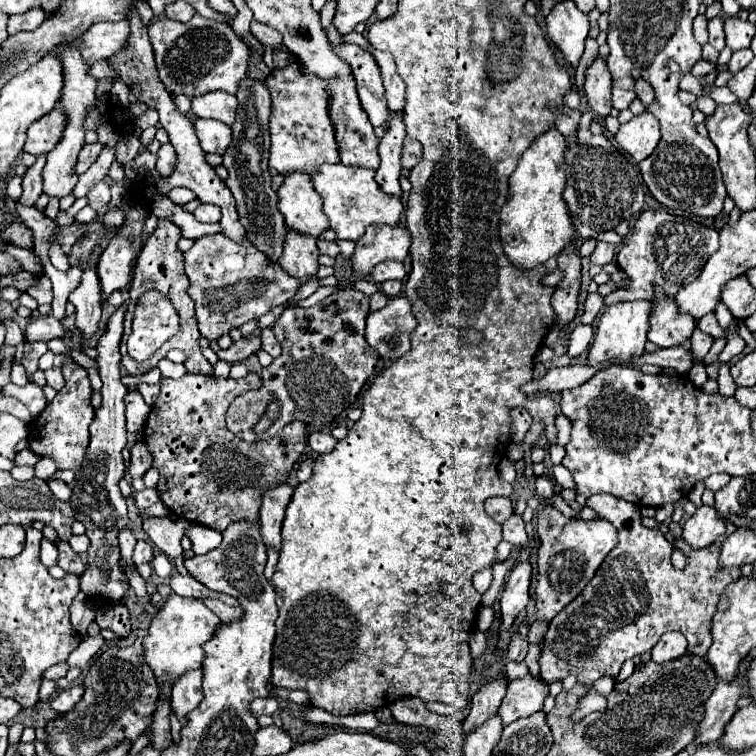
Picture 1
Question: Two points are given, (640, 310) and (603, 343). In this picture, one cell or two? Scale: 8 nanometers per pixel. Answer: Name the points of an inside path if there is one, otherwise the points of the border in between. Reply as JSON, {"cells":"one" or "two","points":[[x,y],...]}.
{"cells":"one","points":[[616,344]]}

